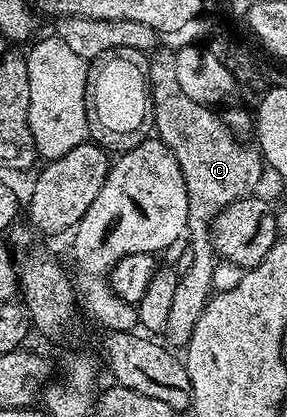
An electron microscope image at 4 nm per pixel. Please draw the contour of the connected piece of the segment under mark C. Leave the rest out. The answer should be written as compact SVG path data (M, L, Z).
M158 50L152 54L149 62L149 87L152 93L153 122L156 138L171 149L175 161L179 161L179 169L183 173L183 181L187 185L187 209L185 210L185 222L187 231L187 249L193 254L191 269L187 273L179 276L175 285L175 297L172 298L171 309L168 310L166 327L163 332L163 339L170 348L181 349L189 342L191 333L195 333L195 321L203 317L203 309L209 303L214 294L213 274L217 271L219 256L213 247L213 236L210 235L210 228L221 211L227 209L229 205L237 199L248 196L256 192L257 182L261 179L261 167L263 171L263 160L261 152L249 147L245 143L237 144L234 132L218 113L213 112L206 104L192 101L188 98L182 88L175 72L176 54L171 50Z

